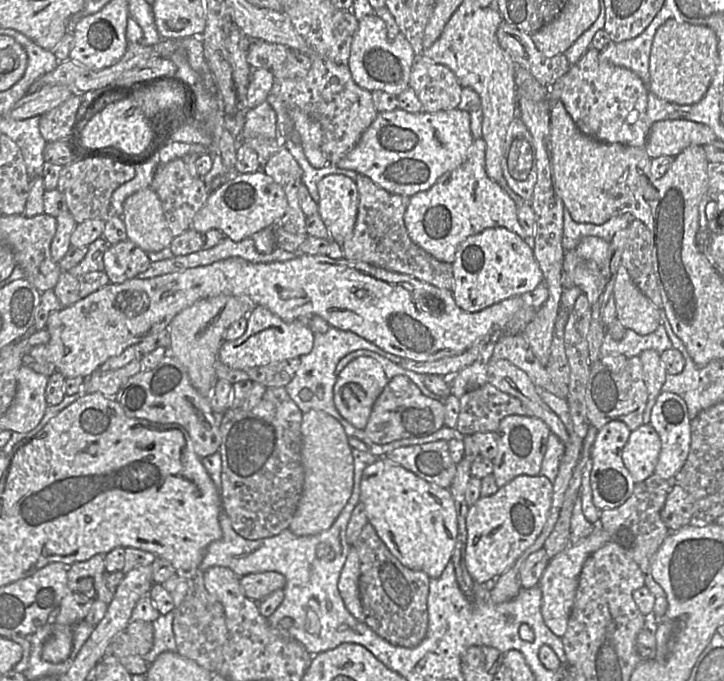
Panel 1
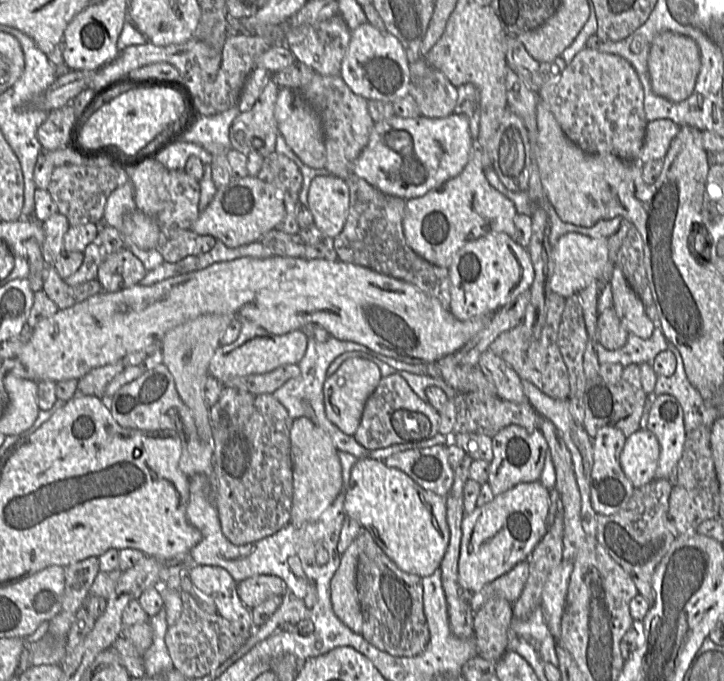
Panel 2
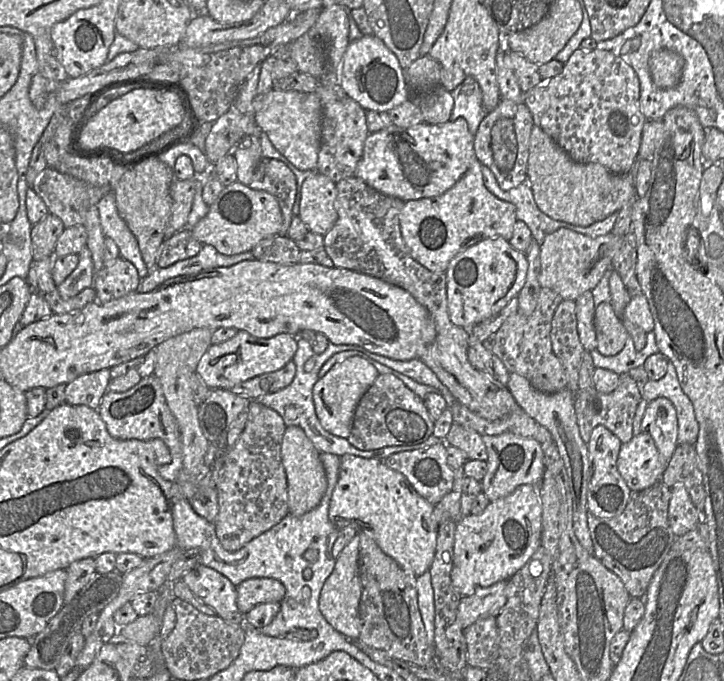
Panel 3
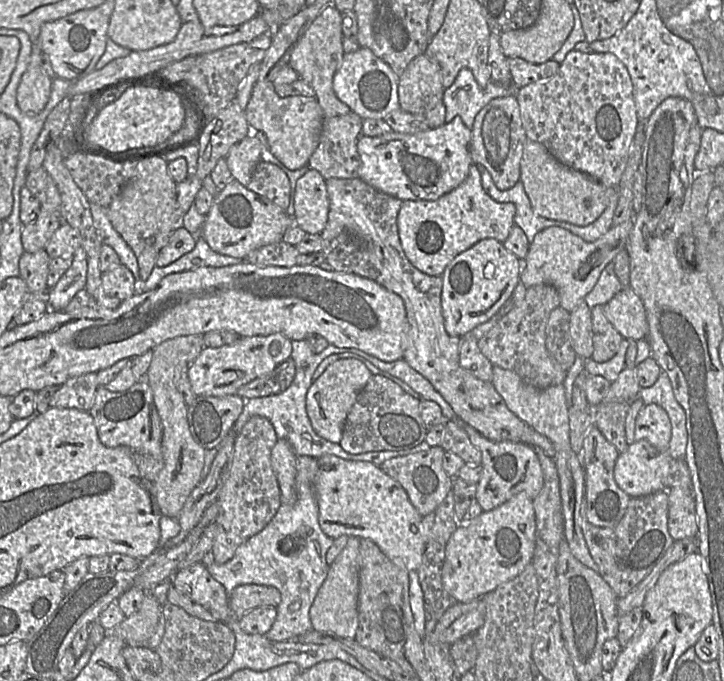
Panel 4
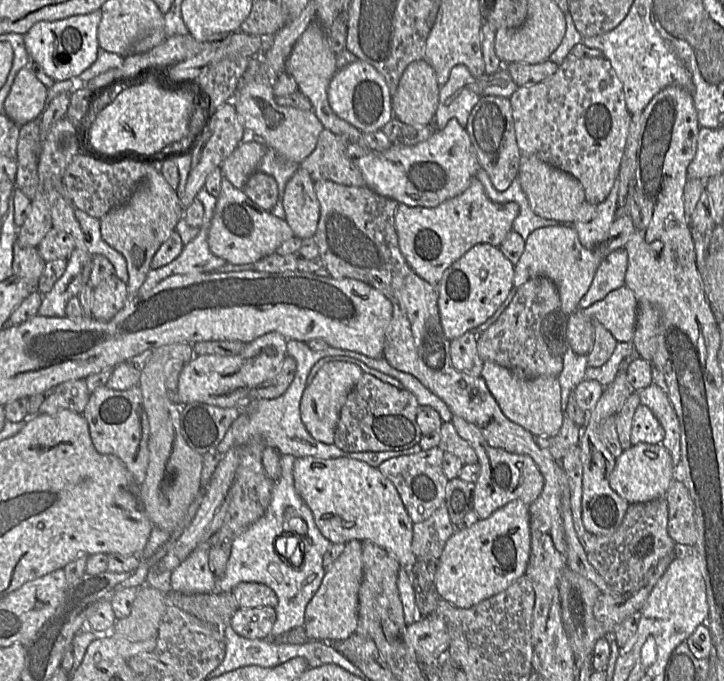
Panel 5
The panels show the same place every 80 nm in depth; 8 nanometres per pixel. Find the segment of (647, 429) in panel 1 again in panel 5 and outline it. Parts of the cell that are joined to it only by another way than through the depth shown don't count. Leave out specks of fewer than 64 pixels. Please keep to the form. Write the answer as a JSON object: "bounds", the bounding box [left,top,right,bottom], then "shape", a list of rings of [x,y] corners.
{"bounds":[609,442,675,504],"shape":[[[640,442],[624,450],[616,458],[609,485],[620,497],[633,504],[664,497],[673,479],[675,479],[675,467],[669,452],[662,444]]]}

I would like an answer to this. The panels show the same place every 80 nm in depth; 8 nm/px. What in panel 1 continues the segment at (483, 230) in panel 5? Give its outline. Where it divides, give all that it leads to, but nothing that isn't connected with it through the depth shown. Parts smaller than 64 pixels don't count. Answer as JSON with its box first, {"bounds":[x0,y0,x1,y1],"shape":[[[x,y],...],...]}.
{"bounds":[404,138,524,263],"shape":[[[481,138],[473,145],[461,165],[442,176],[429,189],[410,197],[404,221],[411,240],[437,260],[453,263],[459,245],[469,236],[487,228],[504,227],[524,238],[524,230],[518,221],[517,205],[498,182],[489,178],[485,170],[486,143]]]}

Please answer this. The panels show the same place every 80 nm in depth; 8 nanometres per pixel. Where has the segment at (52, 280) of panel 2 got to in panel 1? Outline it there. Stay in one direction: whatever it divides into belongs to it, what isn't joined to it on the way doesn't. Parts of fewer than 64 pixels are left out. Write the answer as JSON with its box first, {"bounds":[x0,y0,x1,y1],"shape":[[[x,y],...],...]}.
{"bounds":[53,271,109,307],"shape":[[[61,271],[53,292],[62,307],[69,307],[109,283],[109,278],[104,271],[90,272],[80,276]]]}

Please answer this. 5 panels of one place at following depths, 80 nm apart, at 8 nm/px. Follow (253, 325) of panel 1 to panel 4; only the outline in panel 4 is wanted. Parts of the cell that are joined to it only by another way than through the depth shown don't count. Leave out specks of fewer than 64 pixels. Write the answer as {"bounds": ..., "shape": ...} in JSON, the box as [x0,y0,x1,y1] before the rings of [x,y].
{"bounds":[188,333,292,397],"shape":[[[281,333],[268,336],[239,337],[233,344],[204,348],[188,369],[191,390],[196,397],[236,395],[245,384],[268,375],[291,358],[292,340]]]}

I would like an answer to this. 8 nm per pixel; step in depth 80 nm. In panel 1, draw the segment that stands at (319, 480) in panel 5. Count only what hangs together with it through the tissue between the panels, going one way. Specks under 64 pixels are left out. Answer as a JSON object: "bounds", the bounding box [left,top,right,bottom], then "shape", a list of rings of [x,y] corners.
{"bounds":[360,458,458,578],"shape":[[[378,458],[363,471],[360,502],[365,506],[368,523],[375,528],[390,552],[404,566],[425,572],[430,578],[439,578],[442,575],[451,562],[458,536],[457,510],[449,489],[429,483],[390,460]]]}

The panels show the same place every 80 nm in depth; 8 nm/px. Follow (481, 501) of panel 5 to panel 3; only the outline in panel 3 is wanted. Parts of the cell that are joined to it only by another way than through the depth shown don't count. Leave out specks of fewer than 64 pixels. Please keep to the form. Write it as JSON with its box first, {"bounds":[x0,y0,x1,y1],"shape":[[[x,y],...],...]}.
{"bounds":[481,432,545,502],"shape":[[[511,432],[482,436],[482,439],[487,450],[487,470],[481,481],[481,487],[490,502],[511,494],[520,485],[540,485],[545,470],[542,444]]]}

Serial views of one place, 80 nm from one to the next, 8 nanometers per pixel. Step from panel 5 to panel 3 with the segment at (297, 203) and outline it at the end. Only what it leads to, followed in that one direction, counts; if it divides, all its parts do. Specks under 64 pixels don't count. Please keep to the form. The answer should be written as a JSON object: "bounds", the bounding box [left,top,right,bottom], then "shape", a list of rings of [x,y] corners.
{"bounds":[298,172,338,236],"shape":[[[317,172],[304,180],[298,216],[308,231],[325,236],[331,230],[338,217],[336,197],[336,183],[326,175]]]}

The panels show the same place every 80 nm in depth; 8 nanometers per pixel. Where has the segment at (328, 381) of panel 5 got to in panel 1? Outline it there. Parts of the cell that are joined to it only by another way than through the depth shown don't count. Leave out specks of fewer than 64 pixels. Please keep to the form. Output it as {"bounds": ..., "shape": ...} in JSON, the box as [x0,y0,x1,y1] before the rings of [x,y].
{"bounds":[333,357,389,429],"shape":[[[358,357],[349,362],[337,375],[333,388],[333,402],[338,413],[357,429],[367,425],[373,404],[383,391],[389,379],[381,364],[370,357]]]}

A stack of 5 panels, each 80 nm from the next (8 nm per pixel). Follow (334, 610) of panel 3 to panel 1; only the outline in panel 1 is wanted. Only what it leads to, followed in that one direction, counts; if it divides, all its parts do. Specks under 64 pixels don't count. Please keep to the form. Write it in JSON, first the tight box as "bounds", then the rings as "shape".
{"bounds":[338,545,365,622],"shape":[[[352,545],[338,581],[338,590],[348,611],[359,621],[365,622],[359,590],[360,562]]]}

